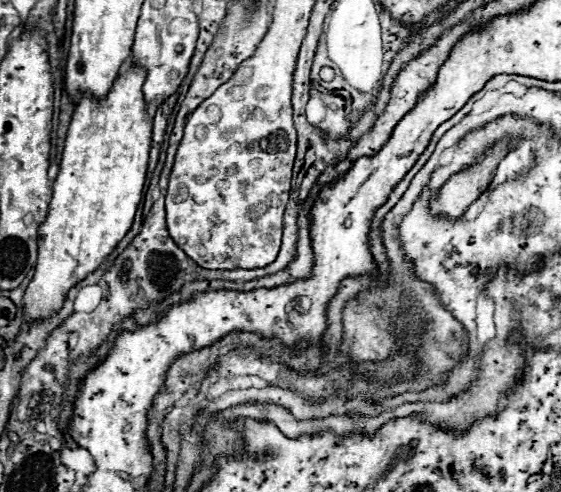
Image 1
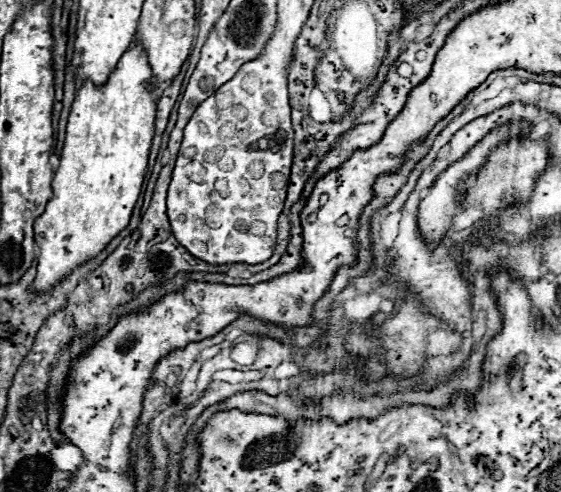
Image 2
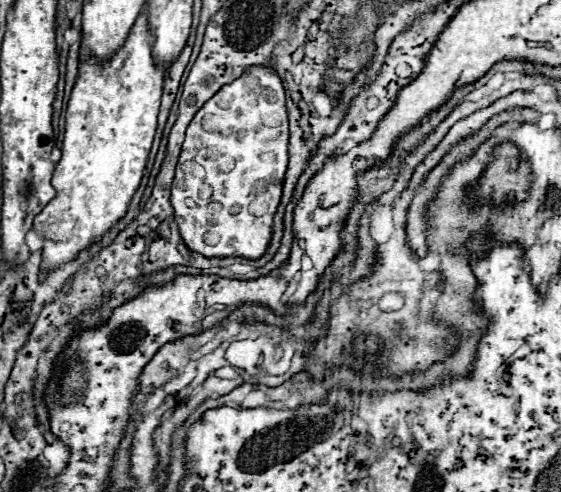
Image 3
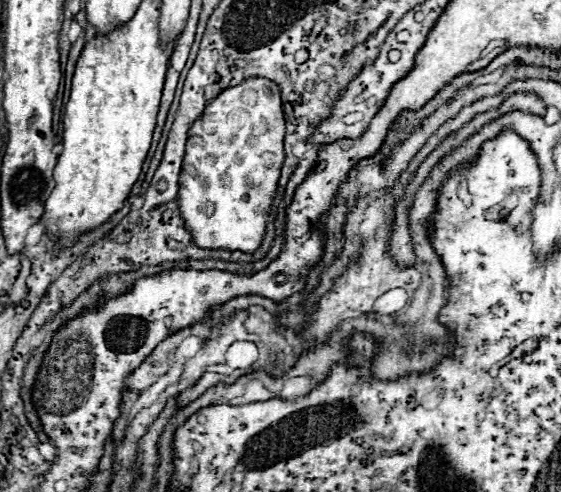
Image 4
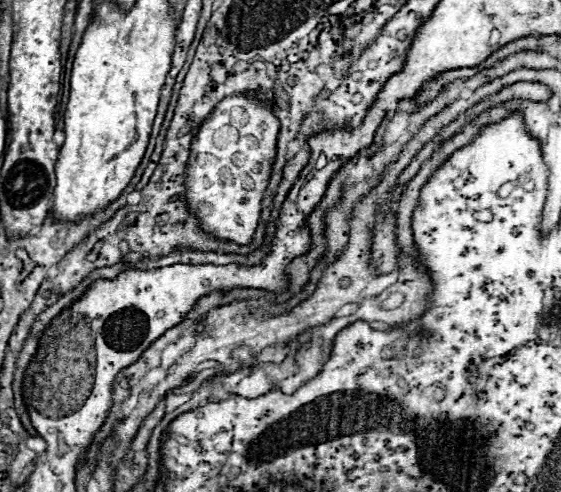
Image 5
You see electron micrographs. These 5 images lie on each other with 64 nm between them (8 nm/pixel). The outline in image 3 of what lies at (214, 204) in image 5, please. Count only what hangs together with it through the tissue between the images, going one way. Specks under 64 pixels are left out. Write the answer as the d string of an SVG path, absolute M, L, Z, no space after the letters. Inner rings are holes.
M260 64L260 66L248 68L238 80L224 84L196 112L196 116L192 118L192 122L188 124L188 130L186 130L186 140L182 144L182 156L178 160L178 168L176 168L176 176L174 176L174 188L170 192L170 204L174 208L174 222L178 224L178 232L184 240L184 244L192 252L198 252L206 258L246 258L246 260L258 260L266 254L268 244L272 240L274 214L276 214L280 198L282 198L282 184L284 184L284 176L288 170L288 138L290 138L290 130L288 130L288 112L286 112L286 92L282 86L282 78L270 66Z

